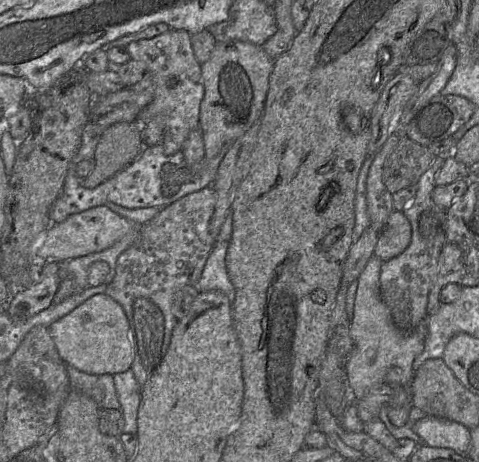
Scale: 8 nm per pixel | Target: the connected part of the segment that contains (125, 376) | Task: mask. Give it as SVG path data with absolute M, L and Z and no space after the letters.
M132 368L113 375L115 389L124 416L123 433L137 434L137 414L141 400L141 388Z

